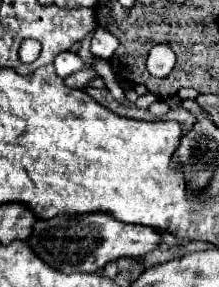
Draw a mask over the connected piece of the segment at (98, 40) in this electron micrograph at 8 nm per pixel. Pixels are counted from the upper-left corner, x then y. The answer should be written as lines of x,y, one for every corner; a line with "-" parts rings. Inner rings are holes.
98,27
94,31
92,47
90,47
90,51
92,51
94,57
98,57
98,59
110,59
114,55
116,47
118,47
118,39
110,31
106,31
102,27

